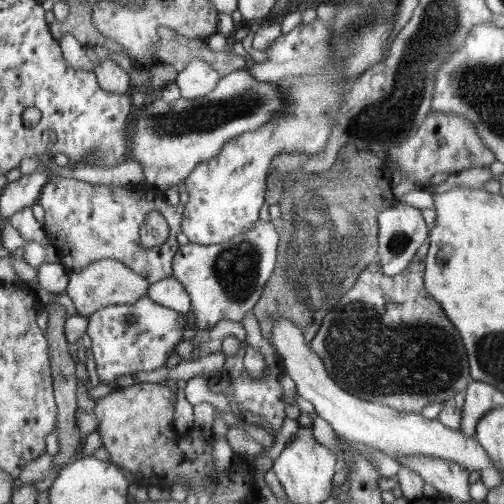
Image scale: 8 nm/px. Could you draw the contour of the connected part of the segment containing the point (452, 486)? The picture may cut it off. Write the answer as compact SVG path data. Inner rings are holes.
M403 454L395 460L401 464L401 468L411 468L417 472L431 492L443 492L455 502L473 502L467 492L469 472L459 464L423 454Z

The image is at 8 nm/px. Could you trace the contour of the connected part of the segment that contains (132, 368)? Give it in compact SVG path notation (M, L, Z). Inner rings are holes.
M147 296L139 298L129 306L105 306L91 316L87 316L85 344L93 354L93 368L97 368L99 384L111 384L115 378L145 370L157 370L163 364L169 364L173 348L181 342L185 334L185 320L191 322L191 314L183 316L171 308L165 308L157 302L151 302Z

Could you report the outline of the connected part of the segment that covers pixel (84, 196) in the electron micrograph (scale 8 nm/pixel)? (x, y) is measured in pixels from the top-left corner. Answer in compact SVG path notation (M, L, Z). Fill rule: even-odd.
M51 178L43 186L37 204L41 204L45 212L43 228L47 232L47 240L55 246L59 254L59 264L67 272L77 274L91 262L115 258L123 262L129 270L143 276L149 286L173 274L173 258L179 252L175 236L179 232L179 220L183 220L185 216L185 206L181 202L169 206L159 200L159 194L153 190L147 190L143 194L143 190L125 186L93 186L71 178ZM159 208L161 216L169 226L169 238L163 246L143 250L139 246L139 226L149 212L159 212Z

